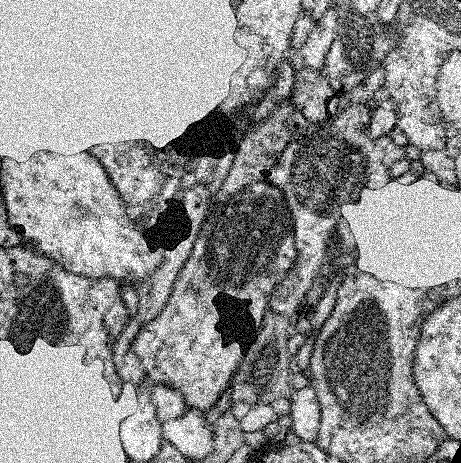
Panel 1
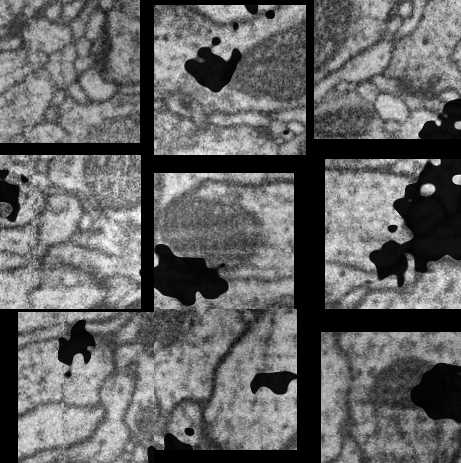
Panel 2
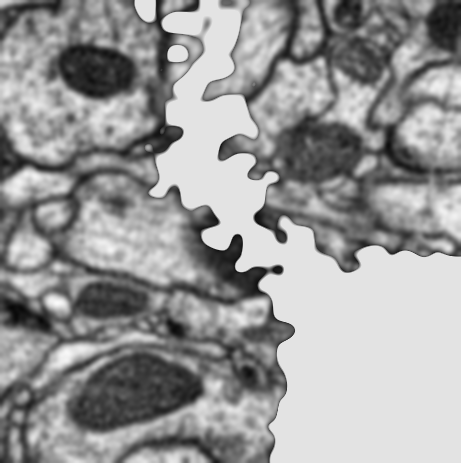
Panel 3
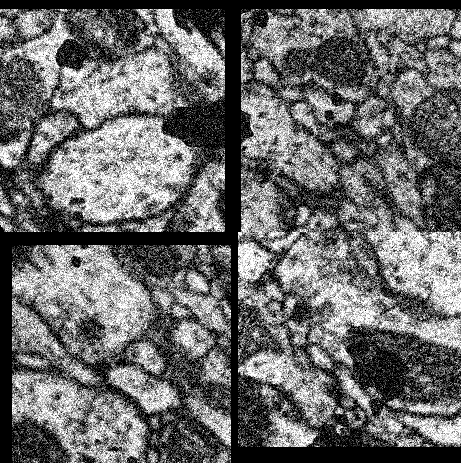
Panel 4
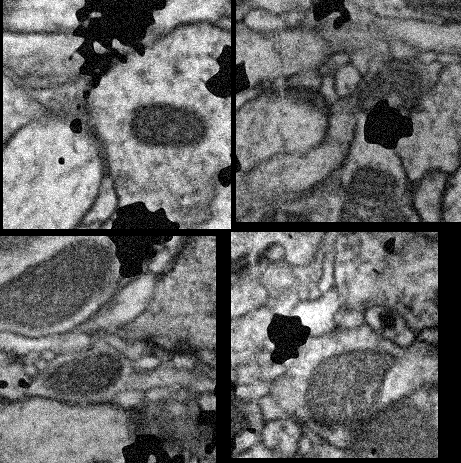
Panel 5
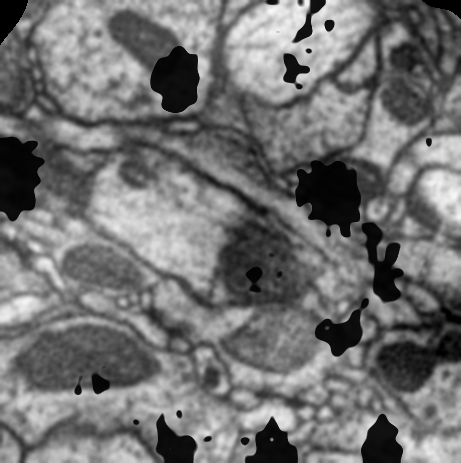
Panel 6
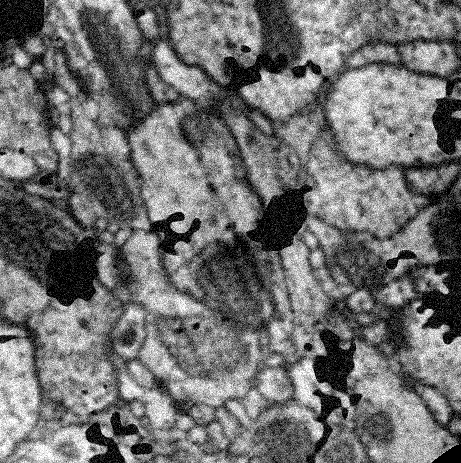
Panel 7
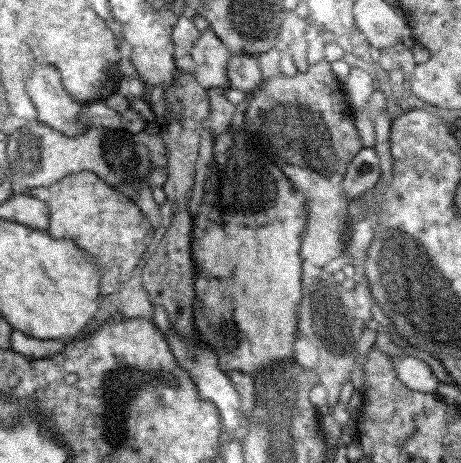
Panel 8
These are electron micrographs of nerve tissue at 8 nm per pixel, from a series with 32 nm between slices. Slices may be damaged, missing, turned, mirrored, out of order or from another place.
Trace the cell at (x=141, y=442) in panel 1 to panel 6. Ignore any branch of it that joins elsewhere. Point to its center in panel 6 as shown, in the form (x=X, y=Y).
(x=105, y=136)

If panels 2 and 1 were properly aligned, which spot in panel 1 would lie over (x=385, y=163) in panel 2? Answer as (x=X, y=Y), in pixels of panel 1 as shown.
(x=234, y=387)

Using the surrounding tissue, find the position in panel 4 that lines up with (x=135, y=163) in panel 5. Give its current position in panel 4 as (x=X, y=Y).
(x=201, y=220)

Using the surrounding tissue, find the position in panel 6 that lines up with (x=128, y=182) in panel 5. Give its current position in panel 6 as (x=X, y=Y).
(x=207, y=9)

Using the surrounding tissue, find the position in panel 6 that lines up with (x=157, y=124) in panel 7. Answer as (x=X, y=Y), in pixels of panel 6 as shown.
(x=107, y=190)

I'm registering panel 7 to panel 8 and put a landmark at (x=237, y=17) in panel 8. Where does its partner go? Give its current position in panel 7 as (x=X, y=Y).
(x=300, y=435)

